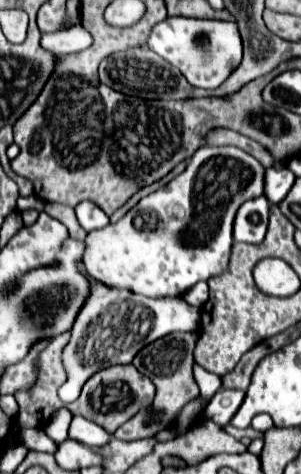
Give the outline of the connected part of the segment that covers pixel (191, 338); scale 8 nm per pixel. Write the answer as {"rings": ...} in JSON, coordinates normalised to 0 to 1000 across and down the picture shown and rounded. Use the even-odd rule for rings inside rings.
{"rings":[[[571,703],[551,707],[498,728],[485,728],[452,753],[445,753],[445,774],[458,778],[458,753],[465,753],[465,783],[492,783],[492,795],[518,812],[518,838],[512,854],[498,863],[458,867],[432,888],[419,888],[405,901],[385,905],[379,922],[385,926],[478,926],[505,922],[512,914],[538,909],[558,901],[558,892],[578,884],[578,876],[631,846],[645,842],[664,825],[638,791],[638,770],[645,770],[645,732],[658,719],[658,703]]]}

